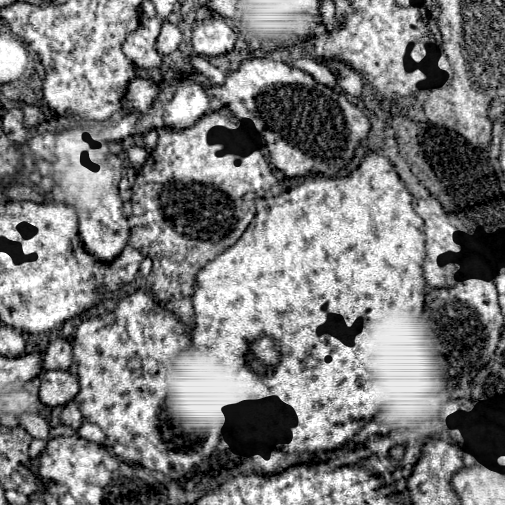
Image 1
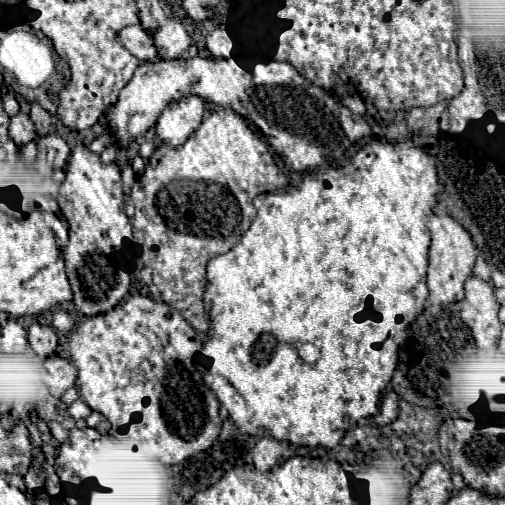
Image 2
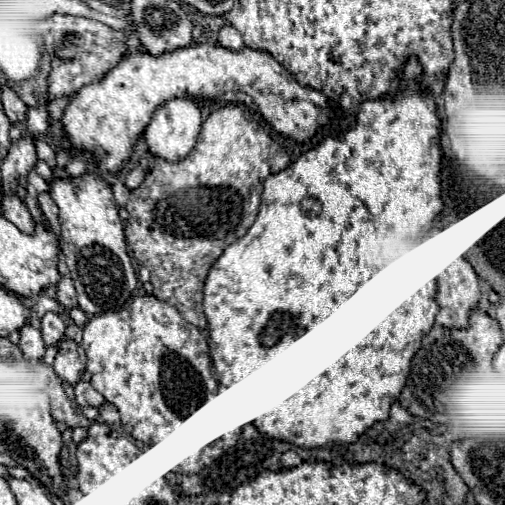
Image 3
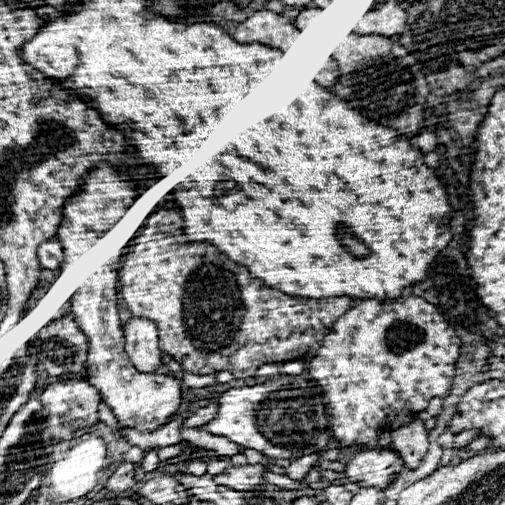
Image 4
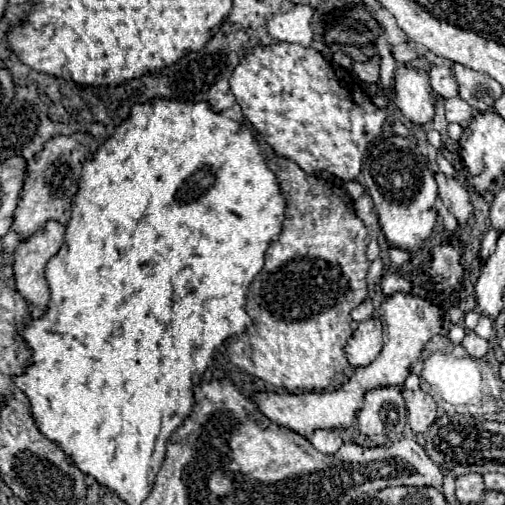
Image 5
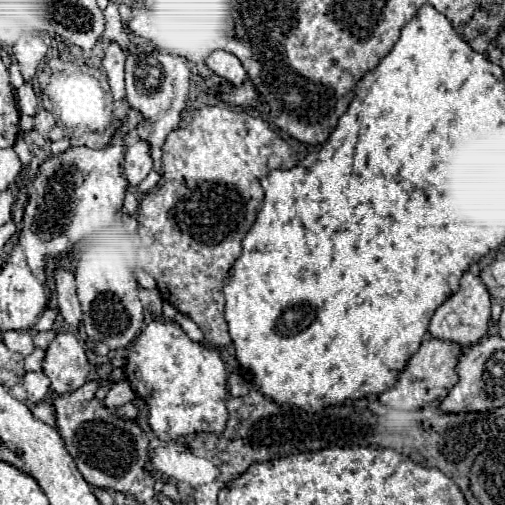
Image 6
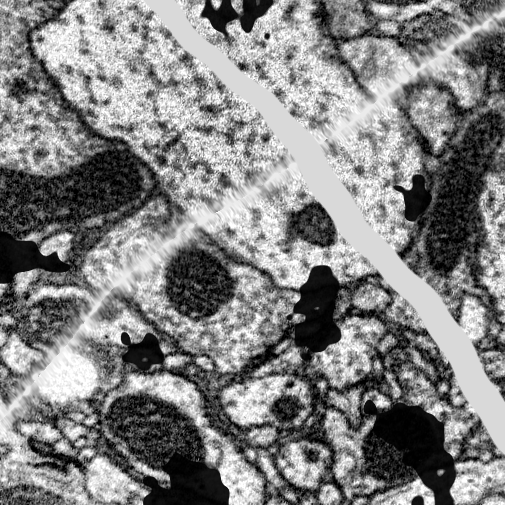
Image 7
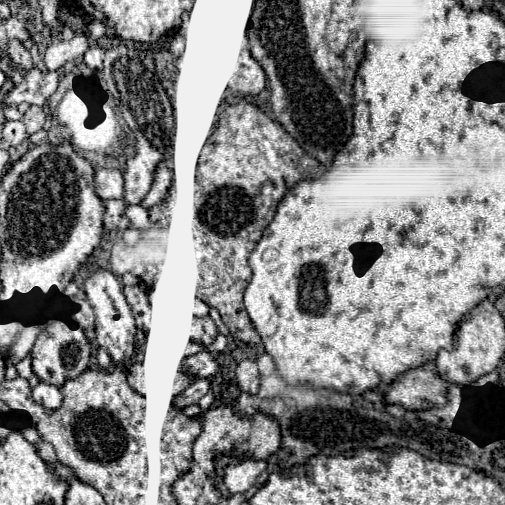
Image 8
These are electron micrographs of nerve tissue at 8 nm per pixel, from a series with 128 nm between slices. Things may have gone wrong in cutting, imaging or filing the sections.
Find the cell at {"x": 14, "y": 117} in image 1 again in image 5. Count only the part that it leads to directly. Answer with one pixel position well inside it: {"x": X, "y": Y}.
{"x": 500, "y": 267}

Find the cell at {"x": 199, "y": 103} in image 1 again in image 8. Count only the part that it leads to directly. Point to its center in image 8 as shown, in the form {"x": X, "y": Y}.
{"x": 108, "y": 183}

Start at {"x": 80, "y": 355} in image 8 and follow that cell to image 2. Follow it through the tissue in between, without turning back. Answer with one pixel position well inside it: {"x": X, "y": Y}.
{"x": 59, "y": 374}

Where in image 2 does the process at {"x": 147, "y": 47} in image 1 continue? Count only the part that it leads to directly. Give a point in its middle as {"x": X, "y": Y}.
{"x": 134, "y": 38}

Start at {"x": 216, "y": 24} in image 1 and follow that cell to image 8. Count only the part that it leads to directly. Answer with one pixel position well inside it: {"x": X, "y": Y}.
{"x": 245, "y": 75}

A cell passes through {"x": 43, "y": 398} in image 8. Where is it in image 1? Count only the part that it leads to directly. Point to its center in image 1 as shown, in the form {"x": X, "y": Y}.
{"x": 8, "y": 342}

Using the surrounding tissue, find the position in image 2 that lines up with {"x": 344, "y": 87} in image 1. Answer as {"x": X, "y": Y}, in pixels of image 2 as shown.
{"x": 349, "y": 91}

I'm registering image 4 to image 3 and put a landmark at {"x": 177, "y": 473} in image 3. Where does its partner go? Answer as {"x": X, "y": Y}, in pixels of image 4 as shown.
{"x": 468, "y": 370}

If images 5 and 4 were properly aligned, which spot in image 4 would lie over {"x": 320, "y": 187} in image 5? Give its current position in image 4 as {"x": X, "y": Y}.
{"x": 316, "y": 326}

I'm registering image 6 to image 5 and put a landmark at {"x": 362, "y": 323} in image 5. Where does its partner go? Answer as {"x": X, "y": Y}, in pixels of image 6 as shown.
{"x": 148, "y": 168}

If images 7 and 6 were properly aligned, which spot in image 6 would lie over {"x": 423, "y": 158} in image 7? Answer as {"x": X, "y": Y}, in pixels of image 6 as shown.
{"x": 368, "y": 384}

